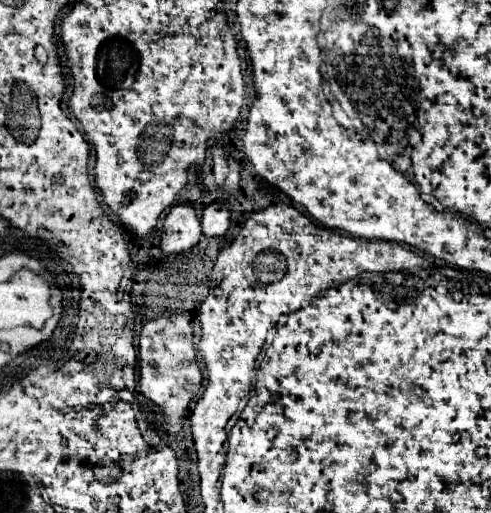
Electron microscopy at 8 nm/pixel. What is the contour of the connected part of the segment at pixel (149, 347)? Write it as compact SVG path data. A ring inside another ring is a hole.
M184 315L152 319L140 331L140 391L144 393L144 397L162 407L166 415L164 429L170 435L176 435L180 431L180 421L188 409L188 403L200 393L204 379L192 339L194 333L190 327L190 319Z

